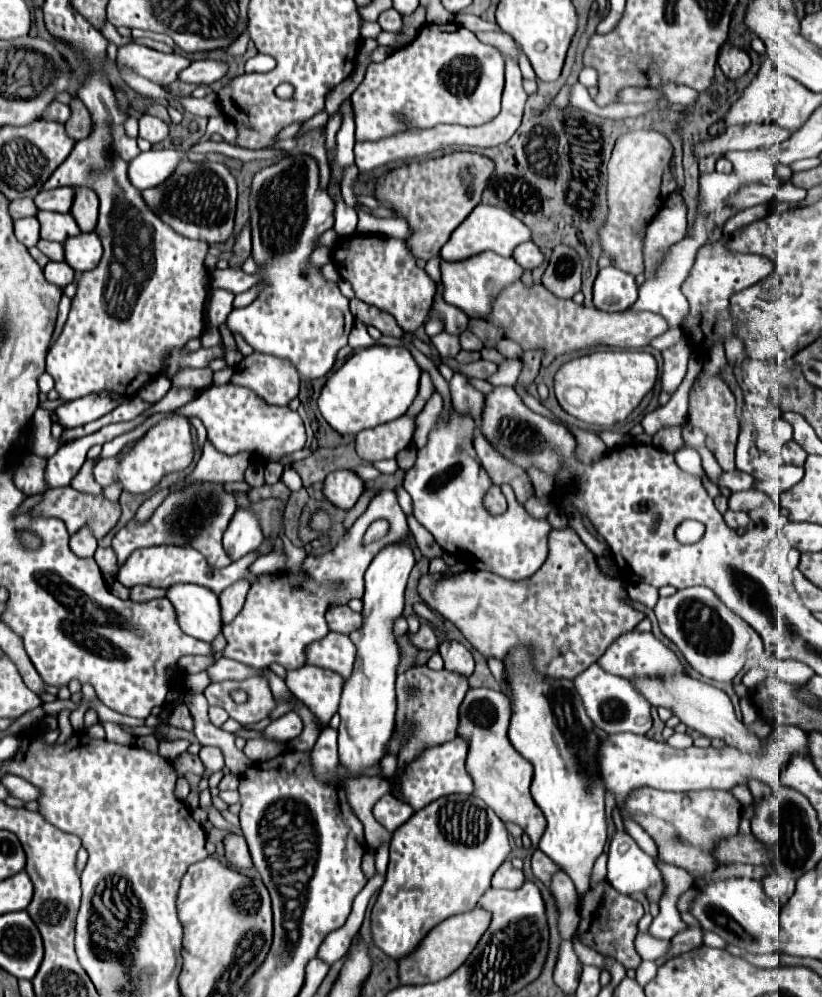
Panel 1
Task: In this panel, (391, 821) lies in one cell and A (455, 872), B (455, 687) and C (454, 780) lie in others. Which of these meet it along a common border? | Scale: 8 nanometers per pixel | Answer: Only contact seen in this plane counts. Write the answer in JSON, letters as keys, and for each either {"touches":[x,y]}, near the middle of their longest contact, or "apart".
{"A":{"touches":[404,822]},"B":{"touches":[395,796]},"C":{"touches":[409,804]}}

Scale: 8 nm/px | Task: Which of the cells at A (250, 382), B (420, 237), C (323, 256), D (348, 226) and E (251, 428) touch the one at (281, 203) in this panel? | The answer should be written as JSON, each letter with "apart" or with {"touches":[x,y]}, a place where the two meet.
{"A":{"touches":[281,359]},"B":"apart","C":{"touches":[309,258]},"D":{"touches":[333,210]},"E":"apart"}

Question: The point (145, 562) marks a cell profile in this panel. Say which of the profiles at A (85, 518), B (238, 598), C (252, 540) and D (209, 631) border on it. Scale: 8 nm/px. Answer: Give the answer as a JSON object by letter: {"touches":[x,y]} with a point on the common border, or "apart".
{"A":"apart","B":{"touches":[235,582]},"C":{"touches":[245,554]},"D":{"touches":[194,584]}}

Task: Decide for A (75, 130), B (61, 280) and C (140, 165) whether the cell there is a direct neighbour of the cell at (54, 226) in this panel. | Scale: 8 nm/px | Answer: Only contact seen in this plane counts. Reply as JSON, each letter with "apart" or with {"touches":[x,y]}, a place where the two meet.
{"A":"apart","B":"apart","C":"apart"}

